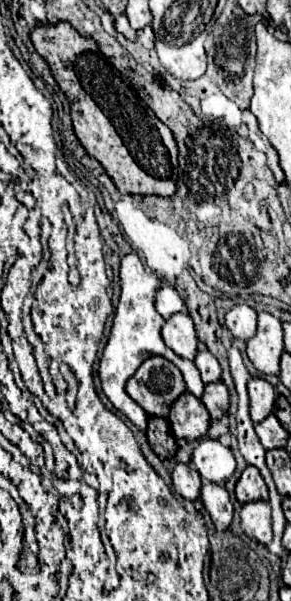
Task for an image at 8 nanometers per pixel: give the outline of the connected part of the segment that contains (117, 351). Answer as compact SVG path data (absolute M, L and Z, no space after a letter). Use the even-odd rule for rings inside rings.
M135 252L127 254L121 260L121 296L119 296L119 306L115 312L115 320L113 320L113 328L107 340L107 346L103 350L101 356L101 368L99 368L99 376L101 376L101 384L103 384L103 392L105 396L113 402L113 406L123 412L137 428L145 430L147 428L147 412L125 392L125 382L131 378L131 374L141 366L143 360L147 360L149 356L165 356L167 360L175 362L175 366L185 374L185 384L187 390L201 398L203 394L203 380L197 372L197 366L191 360L185 360L181 356L177 356L171 348L165 346L163 338L161 338L161 328L165 324L163 318L169 318L177 312L183 312L185 304L181 300L181 296L177 294L175 288L171 288L169 284L161 284L161 280L147 272L145 266L141 264L139 256ZM159 290L159 292L157 292ZM155 294L157 294L157 310L155 310Z

